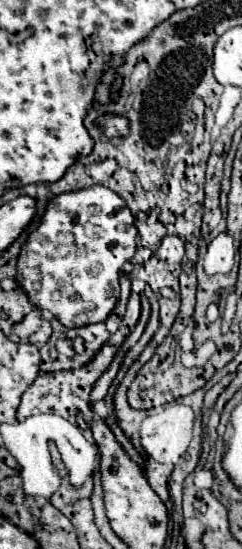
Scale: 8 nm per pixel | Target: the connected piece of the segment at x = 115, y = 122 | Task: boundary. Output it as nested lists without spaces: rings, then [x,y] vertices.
[[[98,116],[96,126],[102,128],[104,136],[128,136],[130,122],[126,116]]]

